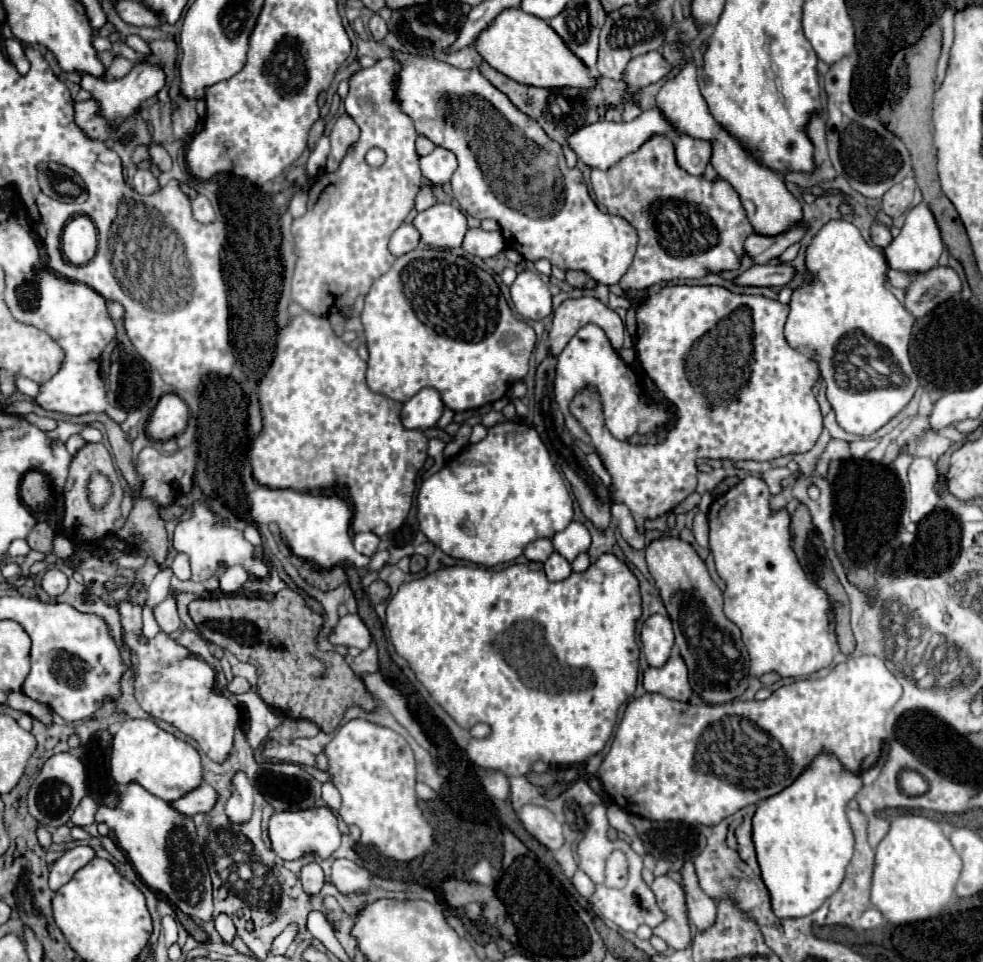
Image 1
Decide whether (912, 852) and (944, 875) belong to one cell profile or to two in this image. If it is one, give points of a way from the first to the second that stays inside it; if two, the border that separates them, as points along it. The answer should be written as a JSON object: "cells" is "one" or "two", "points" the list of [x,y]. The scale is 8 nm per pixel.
{"cells":"one","points":[[922,875]]}

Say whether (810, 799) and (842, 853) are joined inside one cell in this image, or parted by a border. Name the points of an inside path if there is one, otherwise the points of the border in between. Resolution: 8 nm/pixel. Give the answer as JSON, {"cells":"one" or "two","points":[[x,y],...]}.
{"cells":"one","points":[[805,815]]}

